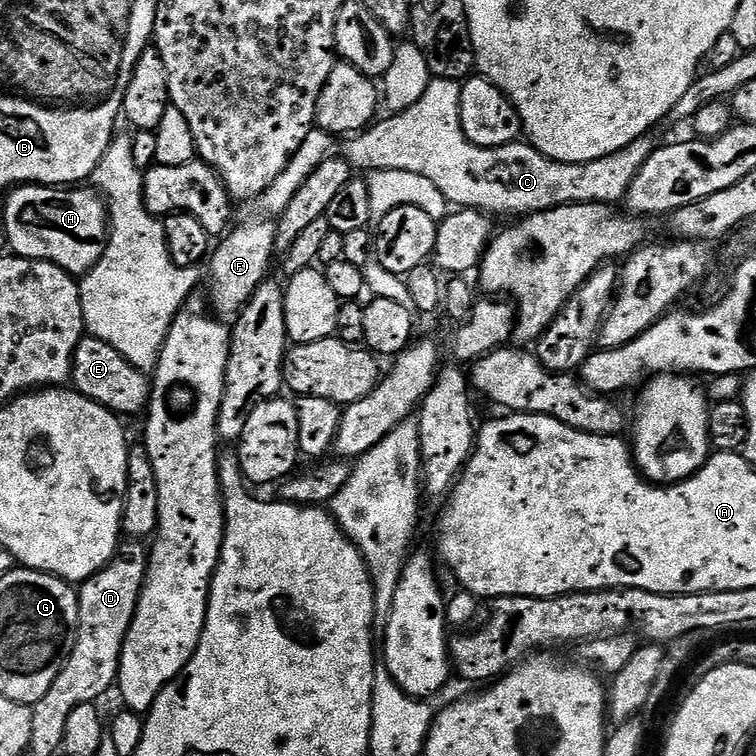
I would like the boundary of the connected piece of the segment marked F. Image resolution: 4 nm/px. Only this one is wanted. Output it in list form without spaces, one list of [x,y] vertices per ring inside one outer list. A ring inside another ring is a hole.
[[[271,219],[268,220],[252,220],[249,224],[240,225],[237,223],[217,243],[221,244],[211,249],[213,308],[211,311],[217,317],[239,316],[241,310],[248,305],[248,299],[256,293],[256,287],[269,275],[268,266],[276,252],[276,226]]]

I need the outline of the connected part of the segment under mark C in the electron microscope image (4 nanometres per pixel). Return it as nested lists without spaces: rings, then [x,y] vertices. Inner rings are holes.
[[[432,79],[426,86],[426,94],[422,94],[422,98],[418,98],[418,102],[414,102],[409,108],[402,108],[393,111],[393,116],[388,116],[377,119],[375,123],[364,129],[355,137],[356,140],[348,148],[346,153],[346,159],[353,169],[371,170],[373,172],[378,171],[390,171],[397,174],[403,174],[406,171],[415,173],[417,176],[421,175],[426,179],[434,182],[435,186],[438,186],[442,194],[448,200],[449,205],[455,206],[457,209],[461,208],[475,208],[476,211],[485,214],[493,214],[492,212],[520,212],[516,214],[531,214],[533,212],[545,212],[547,208],[560,208],[563,204],[610,204],[613,206],[619,205],[627,197],[630,186],[634,182],[634,178],[638,174],[638,170],[642,170],[642,166],[646,162],[646,158],[650,158],[652,149],[654,147],[653,137],[651,135],[639,136],[634,142],[630,142],[630,146],[626,146],[622,150],[618,150],[614,154],[610,154],[606,158],[598,158],[594,162],[586,162],[585,164],[563,164],[557,160],[551,160],[542,155],[537,148],[532,147],[527,142],[517,142],[515,144],[507,144],[501,148],[479,148],[474,146],[474,142],[470,142],[466,138],[466,134],[462,130],[462,122],[460,121],[460,103],[462,102],[462,94],[460,93],[461,81],[458,80],[438,80]]]

